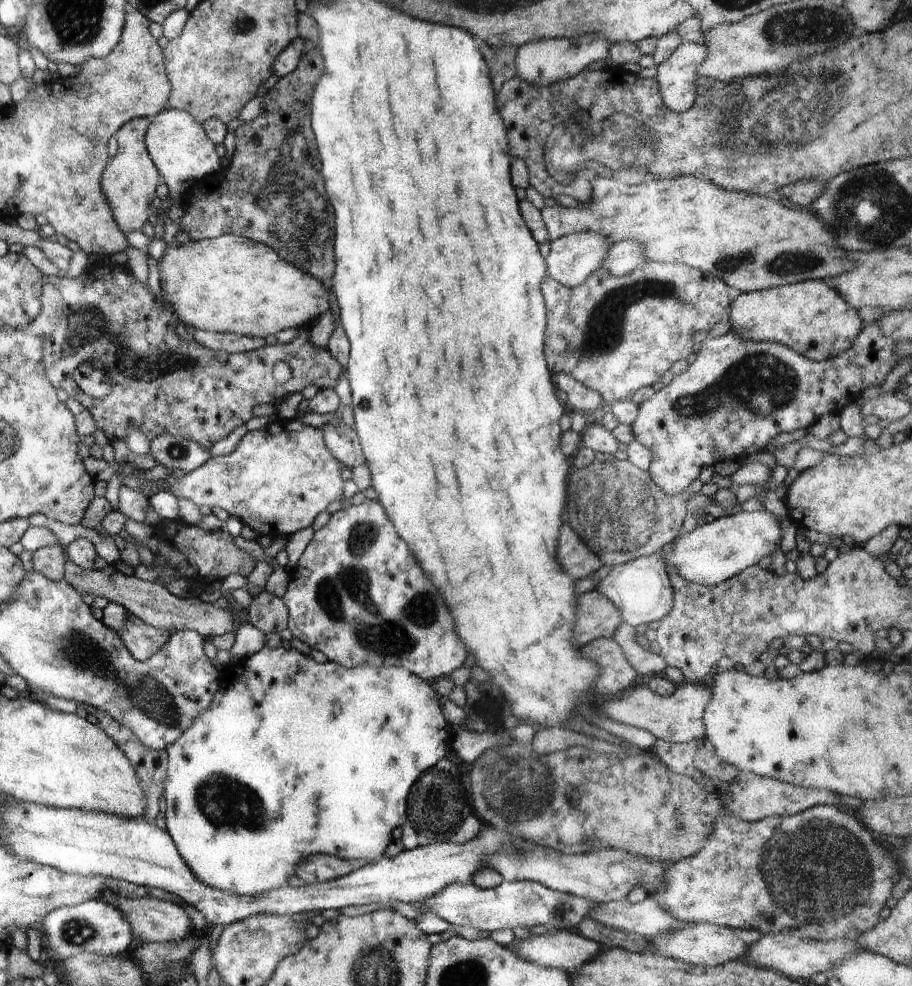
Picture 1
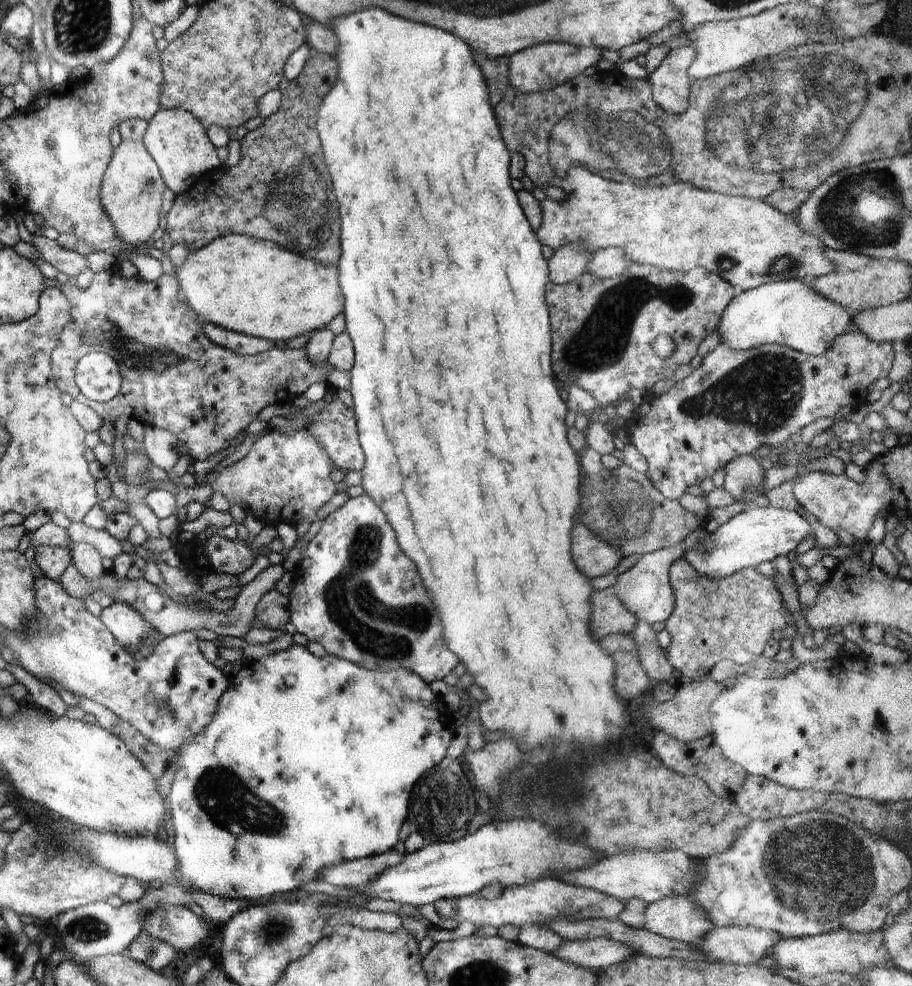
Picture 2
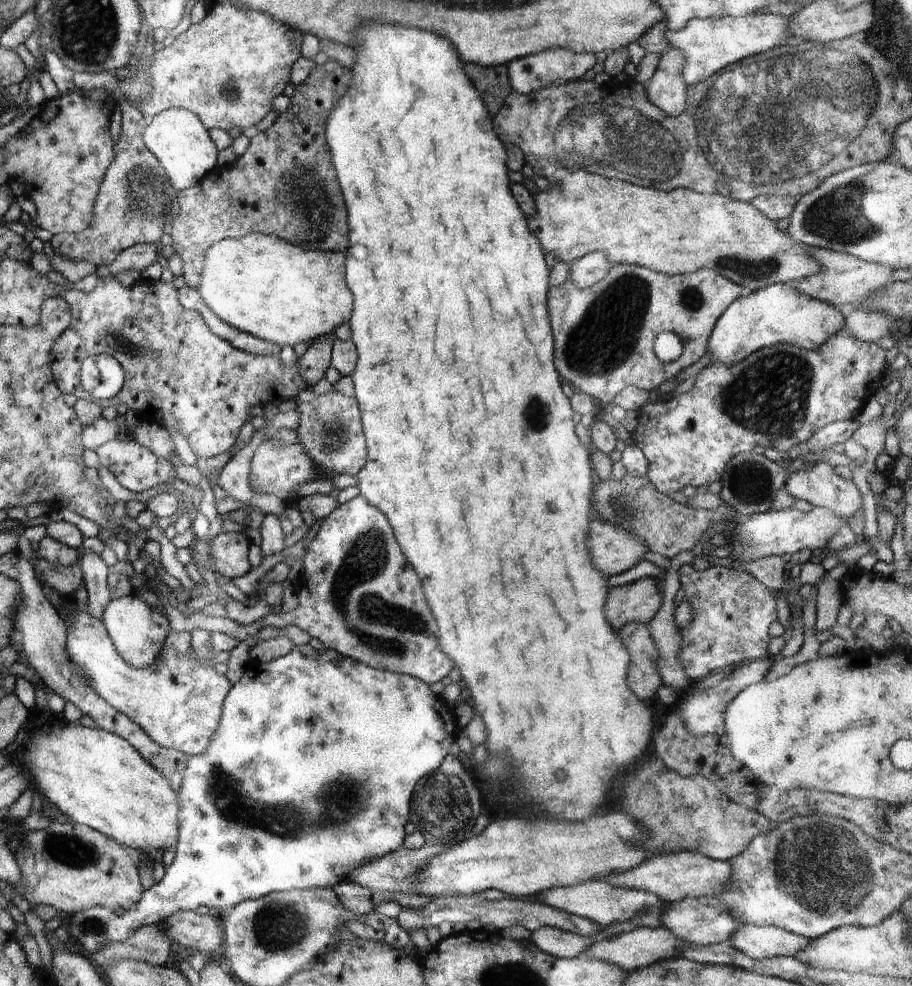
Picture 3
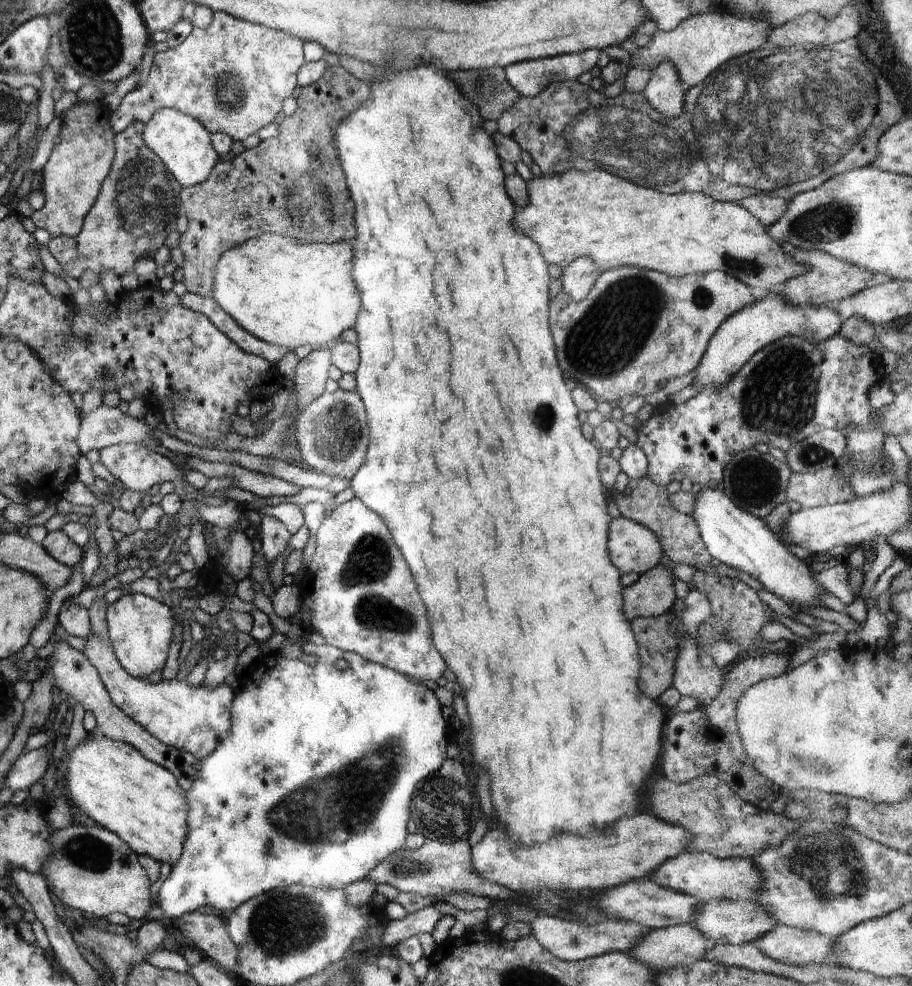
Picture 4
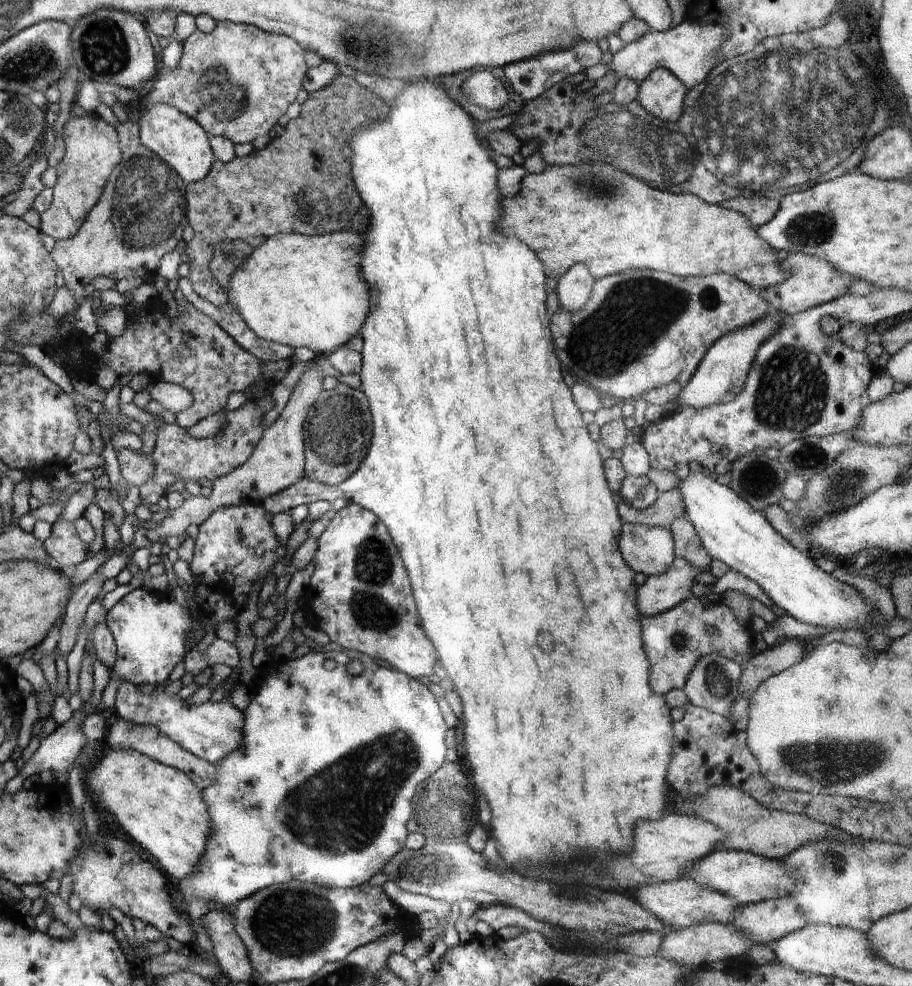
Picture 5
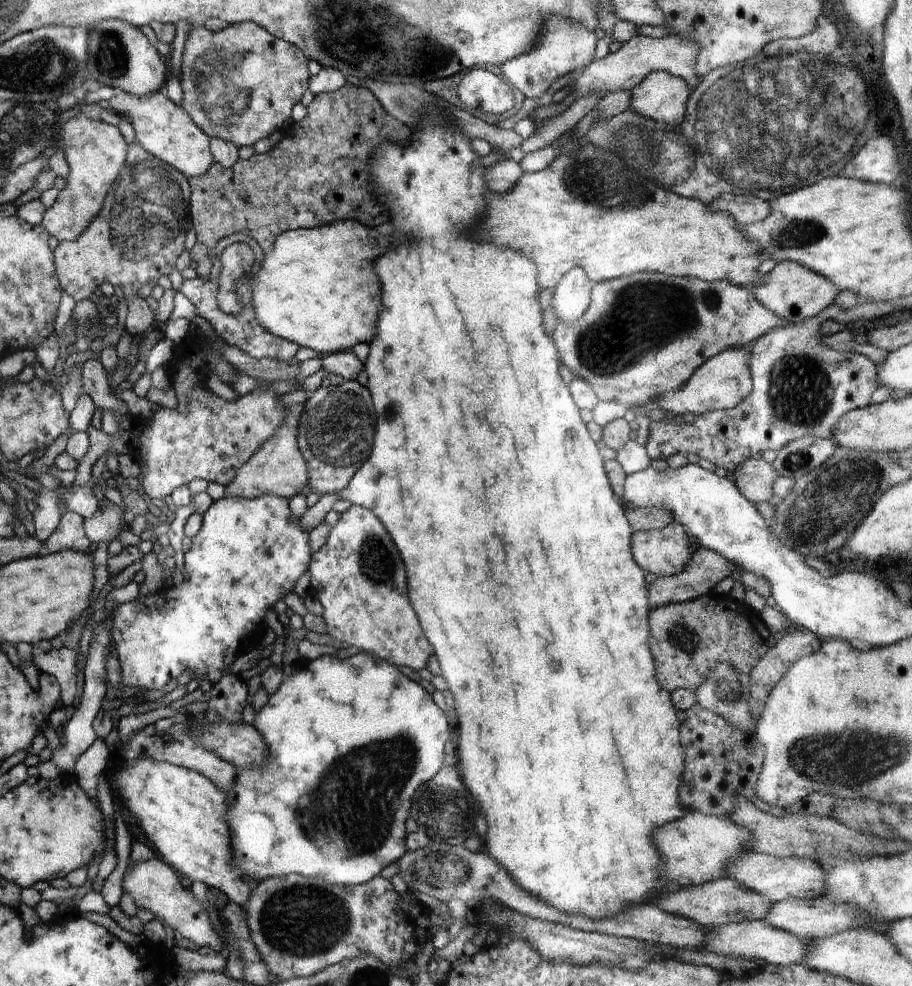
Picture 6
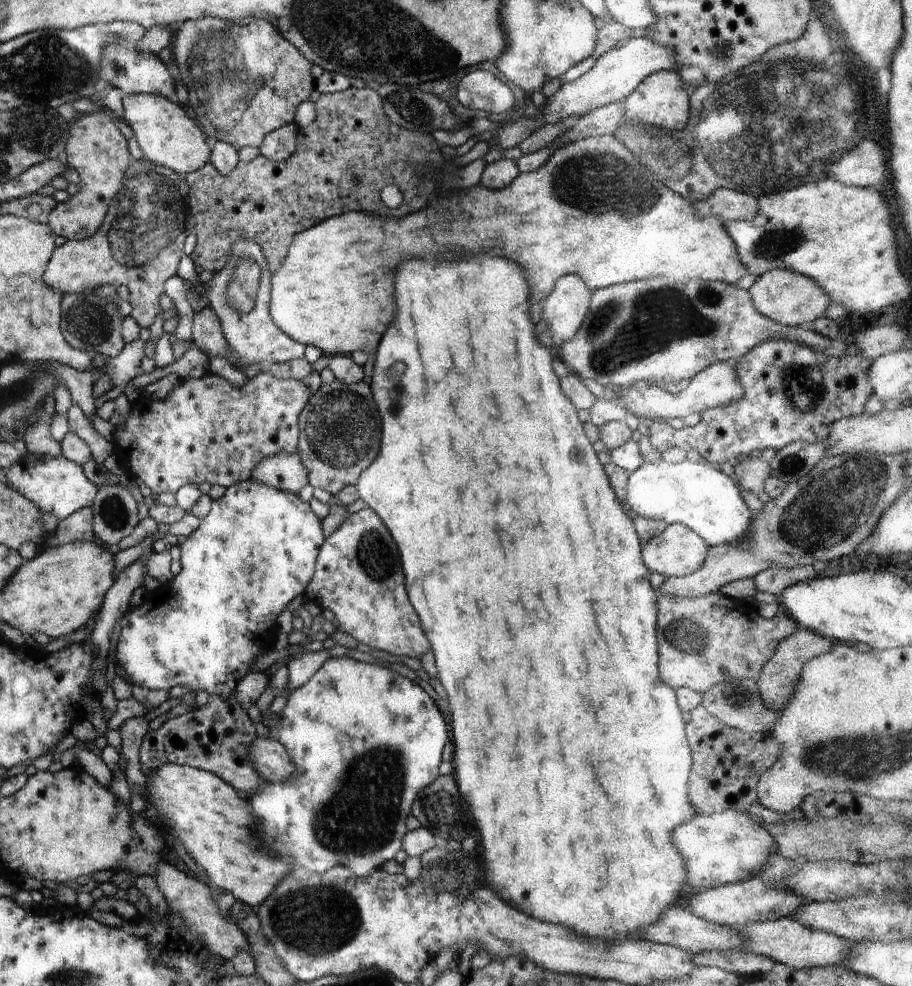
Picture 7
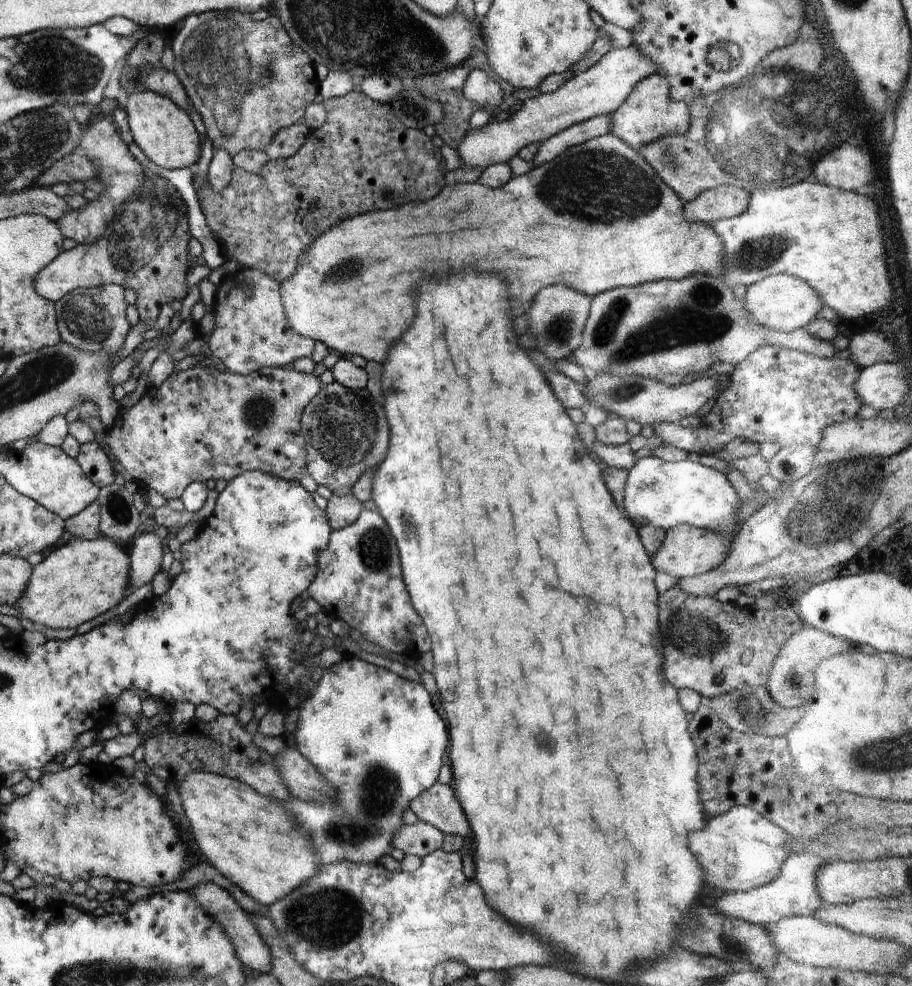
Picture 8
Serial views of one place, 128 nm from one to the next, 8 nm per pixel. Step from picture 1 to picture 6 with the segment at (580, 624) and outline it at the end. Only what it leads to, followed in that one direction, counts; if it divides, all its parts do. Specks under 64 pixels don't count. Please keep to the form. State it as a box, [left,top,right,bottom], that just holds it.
[648,546,744,608]

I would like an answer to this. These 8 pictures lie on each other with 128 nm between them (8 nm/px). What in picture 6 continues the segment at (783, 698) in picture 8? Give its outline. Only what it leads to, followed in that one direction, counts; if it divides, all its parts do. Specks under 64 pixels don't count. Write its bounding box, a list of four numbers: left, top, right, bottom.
[748,627,821,718]

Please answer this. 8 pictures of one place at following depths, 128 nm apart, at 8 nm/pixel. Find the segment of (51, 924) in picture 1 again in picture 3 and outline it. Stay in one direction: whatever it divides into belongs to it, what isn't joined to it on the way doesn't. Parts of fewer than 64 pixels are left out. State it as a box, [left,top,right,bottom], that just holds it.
[65,643,458,952]

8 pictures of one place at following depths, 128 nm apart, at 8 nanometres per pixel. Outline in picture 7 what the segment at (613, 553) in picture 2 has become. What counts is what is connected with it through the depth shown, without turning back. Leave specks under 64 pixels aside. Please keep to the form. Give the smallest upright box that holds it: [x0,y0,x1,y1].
[641,524,710,577]

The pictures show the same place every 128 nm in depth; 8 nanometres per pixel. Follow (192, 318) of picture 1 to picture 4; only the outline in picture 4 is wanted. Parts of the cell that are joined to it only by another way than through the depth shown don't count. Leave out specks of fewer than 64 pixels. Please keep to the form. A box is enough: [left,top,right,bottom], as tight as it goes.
[212,233,360,351]

